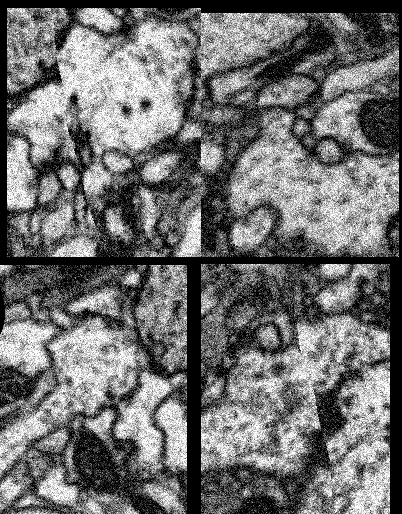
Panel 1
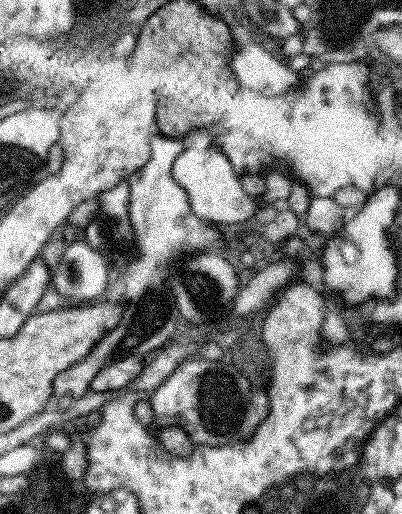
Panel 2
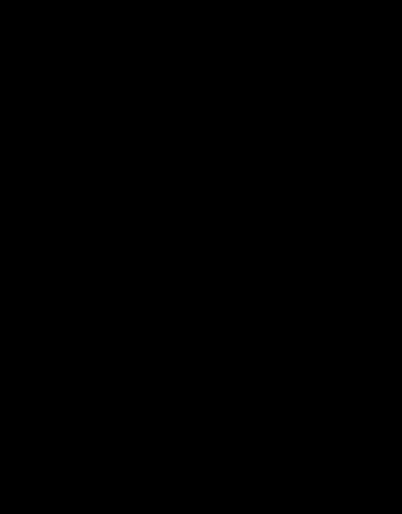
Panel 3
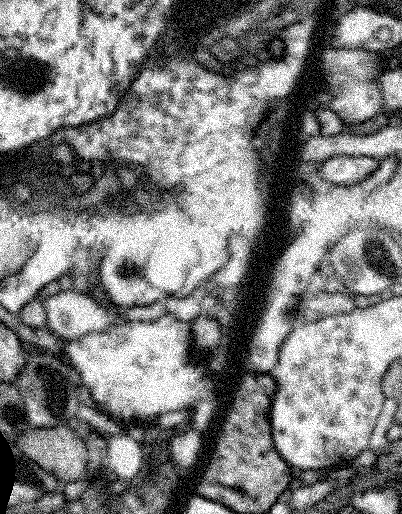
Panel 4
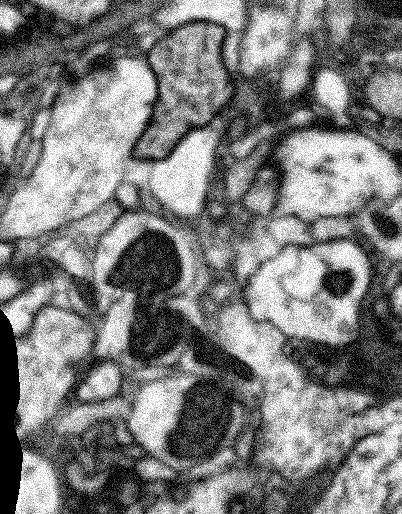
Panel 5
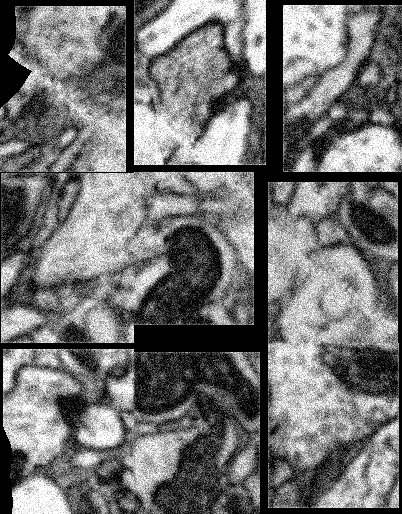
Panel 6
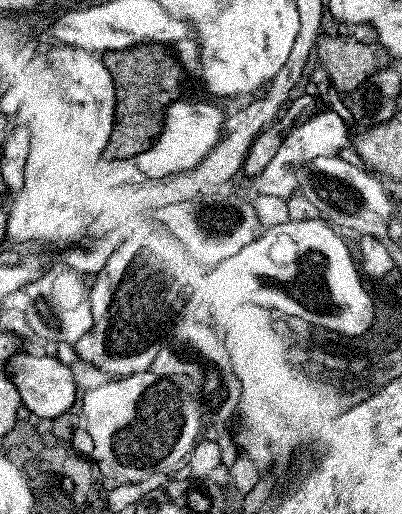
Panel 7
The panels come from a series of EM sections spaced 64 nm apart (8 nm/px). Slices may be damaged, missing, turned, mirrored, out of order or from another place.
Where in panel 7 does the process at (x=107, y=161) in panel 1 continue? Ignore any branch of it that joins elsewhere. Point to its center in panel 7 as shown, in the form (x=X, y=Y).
(x=301, y=208)

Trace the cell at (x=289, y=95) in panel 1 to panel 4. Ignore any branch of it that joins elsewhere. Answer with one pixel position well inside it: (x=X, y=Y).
(x=347, y=168)

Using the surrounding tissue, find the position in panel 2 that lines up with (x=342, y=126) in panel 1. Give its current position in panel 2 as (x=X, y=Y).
(x=185, y=409)

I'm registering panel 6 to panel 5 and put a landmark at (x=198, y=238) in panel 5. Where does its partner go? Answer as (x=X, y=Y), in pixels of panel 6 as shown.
(x=239, y=231)

